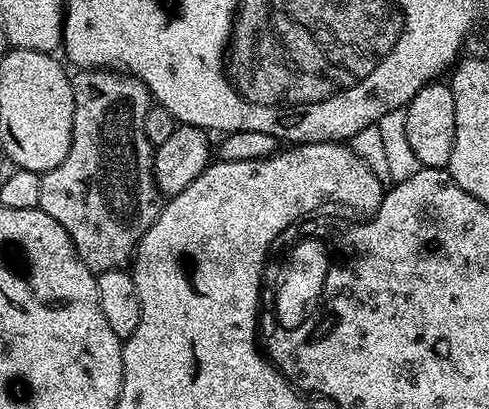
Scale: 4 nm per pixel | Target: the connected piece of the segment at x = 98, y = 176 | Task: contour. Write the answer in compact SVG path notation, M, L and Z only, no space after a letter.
M83 70L77 75L72 78L74 124L70 152L60 166L40 174L42 196L39 209L54 216L54 220L58 220L62 228L66 228L78 256L91 270L115 270L127 267L133 261L136 246L150 228L150 224L154 224L162 205L161 195L152 178L154 148L144 127L150 95L138 78L123 72Z

